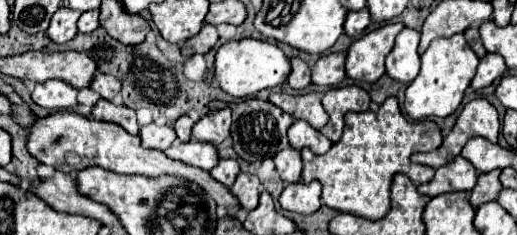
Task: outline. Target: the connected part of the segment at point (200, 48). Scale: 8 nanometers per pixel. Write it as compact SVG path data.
M204 23L202 31L198 35L194 35L192 39L188 39L184 45L182 45L182 55L184 57L192 57L196 53L208 53L218 41L218 31L214 25L208 25Z

